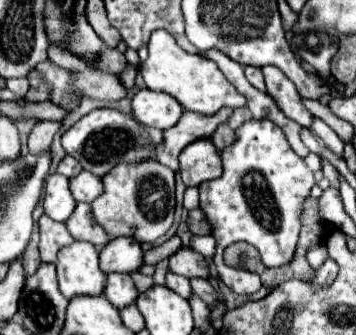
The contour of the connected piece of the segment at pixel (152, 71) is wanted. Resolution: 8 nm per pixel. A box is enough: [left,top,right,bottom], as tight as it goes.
[140,30,246,114]

